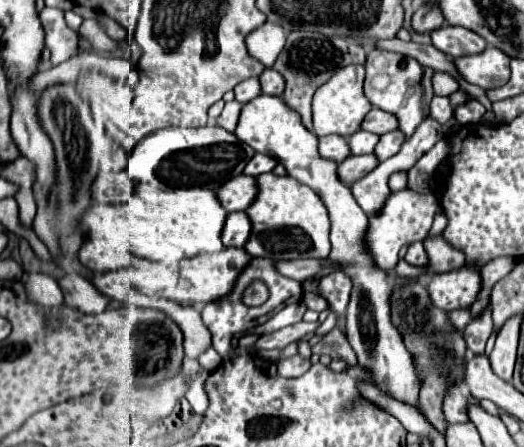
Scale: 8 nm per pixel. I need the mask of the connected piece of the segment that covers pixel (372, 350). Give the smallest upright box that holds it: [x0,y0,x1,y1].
[235,95,417,407]

